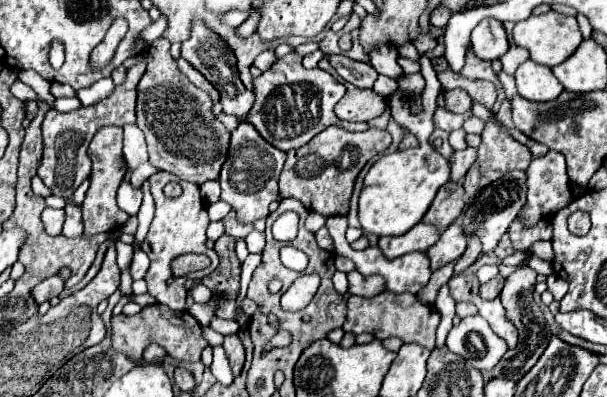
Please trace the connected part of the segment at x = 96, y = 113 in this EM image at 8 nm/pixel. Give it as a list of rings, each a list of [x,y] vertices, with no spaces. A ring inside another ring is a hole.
[[[138,62],[126,70],[126,80],[112,90],[110,96],[100,100],[98,104],[92,104],[88,108],[78,108],[68,114],[48,114],[42,124],[42,136],[44,136],[44,156],[42,164],[38,168],[38,174],[42,182],[52,190],[54,196],[64,196],[68,200],[64,208],[66,219],[62,228],[62,234],[68,238],[82,236],[84,225],[81,208],[75,206],[69,199],[74,190],[90,176],[90,160],[88,160],[88,144],[92,136],[104,128],[104,126],[124,126],[136,122],[136,84],[140,82],[140,76],[146,70],[146,62]]]

